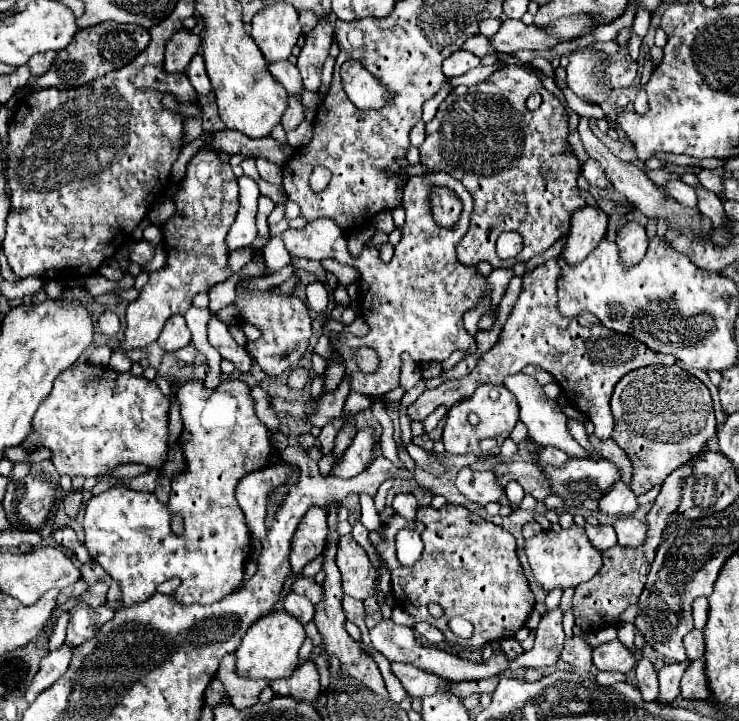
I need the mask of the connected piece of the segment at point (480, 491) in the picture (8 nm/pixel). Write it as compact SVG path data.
M464 467L458 471L456 487L466 499L478 505L484 505L488 501L500 501L502 497L506 497L504 487L496 483L494 471L474 471L470 467Z

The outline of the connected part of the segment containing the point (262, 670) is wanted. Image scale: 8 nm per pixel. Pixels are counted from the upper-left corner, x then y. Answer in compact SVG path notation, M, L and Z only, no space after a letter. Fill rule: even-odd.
M274 611L250 625L246 631L242 645L236 649L236 675L242 679L264 679L264 681L276 681L286 679L294 673L298 667L298 649L304 643L304 627L286 611Z

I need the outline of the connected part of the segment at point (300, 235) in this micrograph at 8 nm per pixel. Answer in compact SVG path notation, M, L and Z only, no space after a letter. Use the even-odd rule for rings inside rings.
M430 173L426 177L410 177L404 187L402 207L406 211L406 223L402 225L402 239L396 245L394 257L390 263L384 263L378 257L378 249L374 245L366 245L362 255L352 257L348 253L346 237L342 229L334 225L328 217L310 221L302 229L286 229L282 233L284 245L292 257L304 259L336 259L342 265L352 265L360 273L360 313L366 319L370 331L364 337L354 337L350 333L342 333L342 341L338 345L340 355L344 355L346 371L352 371L352 389L362 395L376 395L384 397L392 389L398 387L400 369L402 369L402 353L408 353L414 363L444 363L452 351L462 349L462 319L464 313L478 307L484 297L490 297L488 279L476 271L476 267L466 269L454 257L454 249L466 229L470 225L470 213L474 211L474 201L466 187L456 181L448 173ZM430 185L446 185L452 189L462 205L462 217L454 225L454 229L442 229L434 223L428 205ZM360 347L370 347L376 351L380 365L370 375L354 375L354 359Z

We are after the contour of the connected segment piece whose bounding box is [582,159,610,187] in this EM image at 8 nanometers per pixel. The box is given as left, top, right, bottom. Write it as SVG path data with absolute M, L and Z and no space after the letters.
M586 161L586 165L582 167L582 173L584 173L584 177L592 183L592 185L598 185L598 187L608 187L610 185L610 181L604 177L604 173L598 169L598 165L594 163L594 161Z

